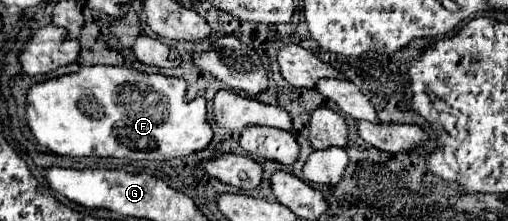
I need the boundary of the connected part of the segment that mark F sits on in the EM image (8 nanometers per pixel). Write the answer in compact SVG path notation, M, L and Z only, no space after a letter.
M93 65L79 73L37 83L27 95L27 123L35 139L57 155L69 157L117 157L129 161L171 161L207 149L213 131L207 123L205 97L187 101L185 79L149 75L131 67Z

